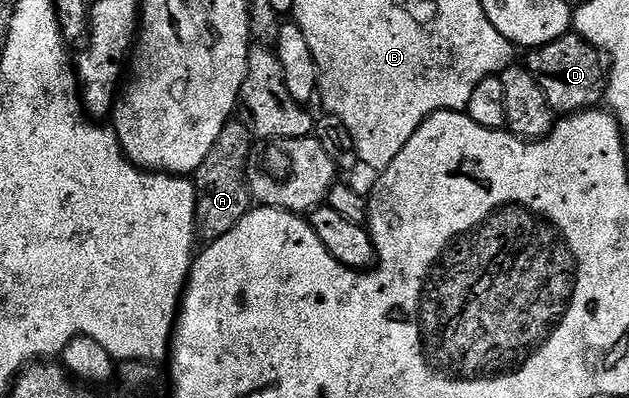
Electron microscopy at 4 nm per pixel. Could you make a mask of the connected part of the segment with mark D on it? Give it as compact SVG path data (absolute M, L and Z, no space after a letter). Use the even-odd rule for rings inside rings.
M576 32L563 34L545 46L527 51L526 65L546 92L548 107L557 115L578 114L581 110L599 107L606 98L606 62L588 39Z

